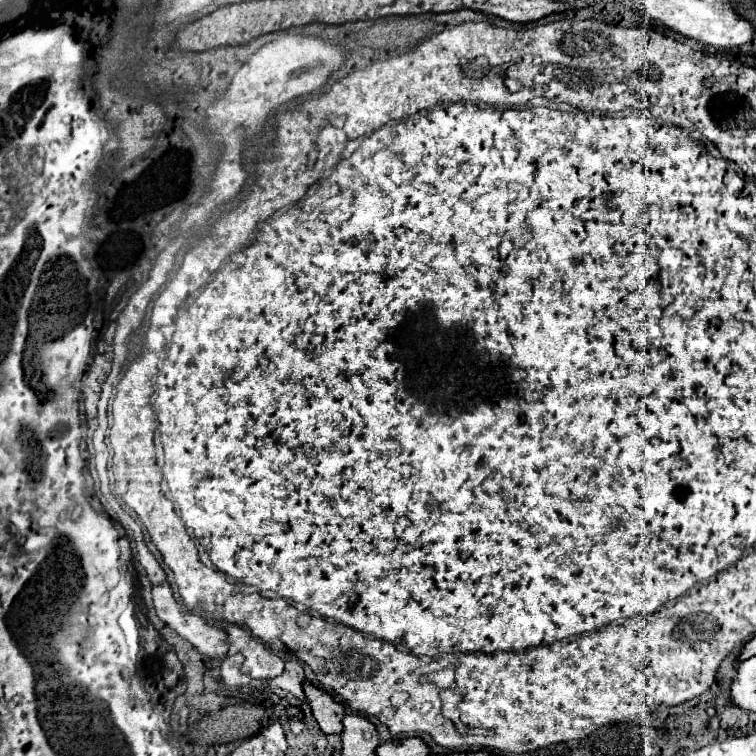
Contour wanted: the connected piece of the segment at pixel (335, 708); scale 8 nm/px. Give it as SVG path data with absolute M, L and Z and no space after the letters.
M308 681L304 683L304 693L308 697L308 703L312 707L312 713L322 729L322 733L326 735L340 735L344 731L344 725L342 725L342 719L346 715L344 711L344 705L334 701L334 697L314 685L310 685Z

